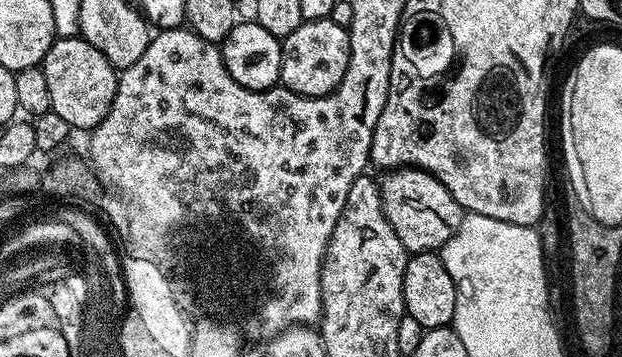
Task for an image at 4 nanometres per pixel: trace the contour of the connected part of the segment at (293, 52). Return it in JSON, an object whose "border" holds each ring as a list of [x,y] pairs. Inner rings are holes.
{"border":[[[305,20],[293,34],[282,37],[279,84],[299,96],[327,96],[345,78],[351,57],[351,33],[329,20]]]}

